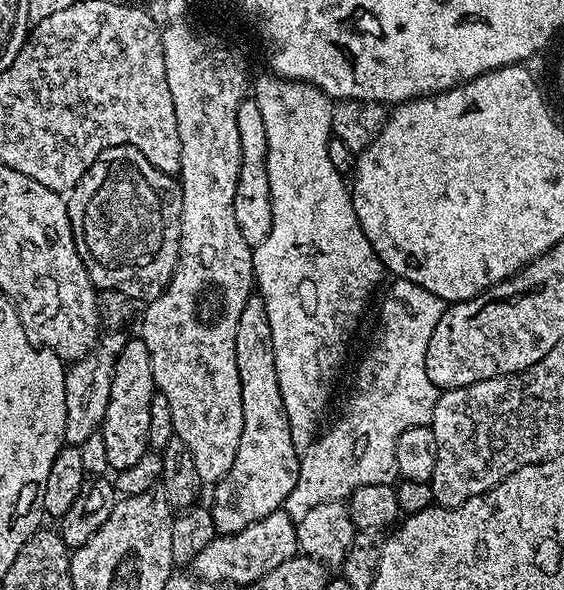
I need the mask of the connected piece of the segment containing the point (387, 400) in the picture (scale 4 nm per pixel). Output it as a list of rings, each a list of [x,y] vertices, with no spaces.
[[[395,278],[390,282],[379,308],[379,337],[359,360],[355,393],[348,398],[343,417],[323,437],[312,439],[306,445],[307,453],[302,453],[295,485],[285,501],[285,511],[292,518],[302,518],[306,512],[318,509],[327,496],[327,484],[351,475],[363,476],[359,478],[392,475],[397,438],[413,426],[431,423],[441,392],[429,382],[425,350],[429,338],[433,338],[433,330],[437,330],[437,322],[441,322],[445,301],[408,280]]]

